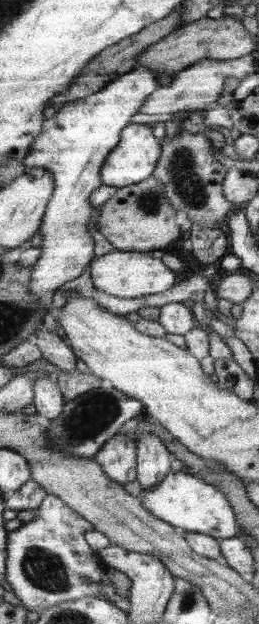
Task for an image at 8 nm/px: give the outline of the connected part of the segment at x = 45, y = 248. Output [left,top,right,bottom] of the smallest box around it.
[23,67,161,308]

